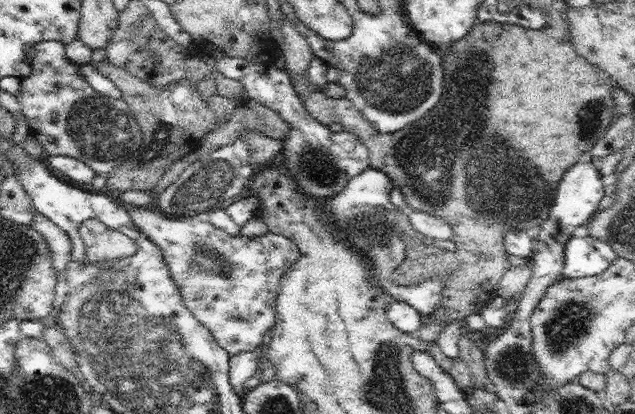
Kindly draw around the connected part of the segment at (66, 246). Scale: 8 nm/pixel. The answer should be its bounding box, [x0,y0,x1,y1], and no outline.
[32,213,72,279]

